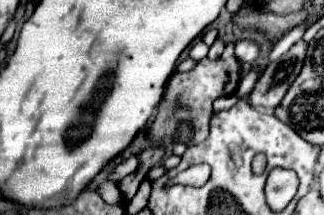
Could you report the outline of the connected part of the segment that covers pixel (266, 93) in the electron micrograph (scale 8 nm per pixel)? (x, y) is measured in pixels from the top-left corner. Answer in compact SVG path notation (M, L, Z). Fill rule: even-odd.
M299 41L281 59L269 63L249 95L251 105L277 107L287 89L291 87L291 83L297 79L305 61L305 53L307 53L307 43Z

